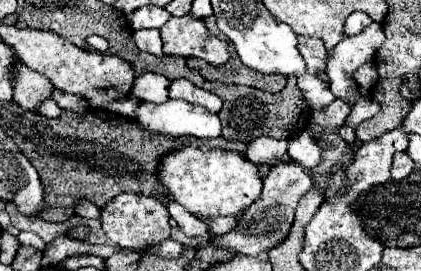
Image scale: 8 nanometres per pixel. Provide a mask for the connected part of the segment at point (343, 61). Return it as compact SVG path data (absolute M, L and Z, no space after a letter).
M372 22L368 30L364 30L354 38L344 38L340 44L336 44L332 52L328 52L326 76L328 76L332 94L336 98L348 100L350 106L360 100L358 84L352 78L352 74L362 64L374 60L380 44L384 44L382 26Z

